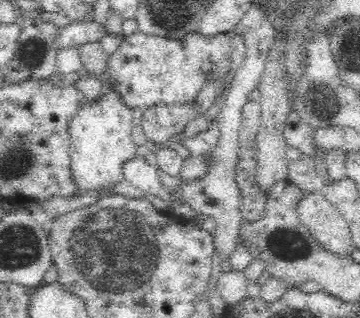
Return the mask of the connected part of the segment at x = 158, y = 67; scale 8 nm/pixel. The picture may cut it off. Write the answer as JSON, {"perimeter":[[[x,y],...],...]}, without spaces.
{"perimeter":[[[137,31],[126,37],[121,47],[109,56],[108,69],[103,75],[104,91],[113,90],[132,112],[158,104],[190,104],[205,85],[210,68],[188,70],[187,50],[182,41],[161,38]]]}

